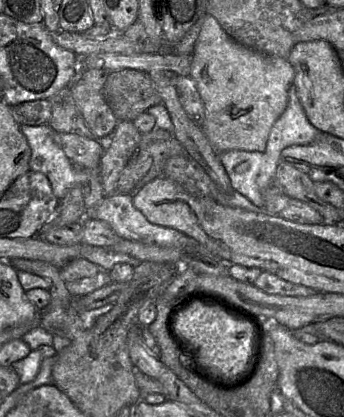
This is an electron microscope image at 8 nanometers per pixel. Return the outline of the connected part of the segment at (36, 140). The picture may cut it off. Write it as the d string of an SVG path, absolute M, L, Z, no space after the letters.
M21 124L20 129L31 149L30 170L47 176L58 199L69 189L83 186L89 180L92 170L73 164L61 147L54 142L55 131L48 124Z

